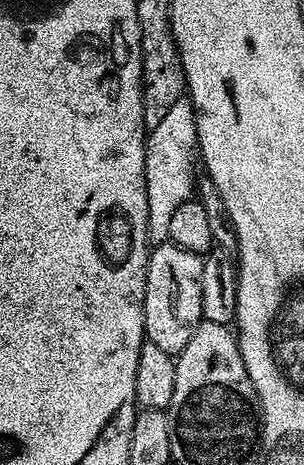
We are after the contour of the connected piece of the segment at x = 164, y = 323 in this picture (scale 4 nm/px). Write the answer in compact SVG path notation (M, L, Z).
M167 240L151 247L146 268L144 293L144 336L158 344L162 352L177 355L190 344L194 328L204 317L202 312L202 268L204 258Z

